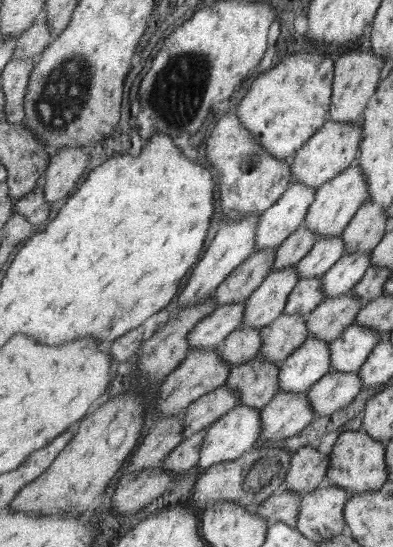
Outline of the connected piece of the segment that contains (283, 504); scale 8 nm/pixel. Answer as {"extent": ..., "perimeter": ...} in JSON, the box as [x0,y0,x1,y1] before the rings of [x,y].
{"extent":[257,487,301,529],"perimeter":[[[283,487],[274,496],[270,496],[257,506],[257,511],[268,520],[269,528],[283,522],[297,529],[301,501],[299,493]]]}

